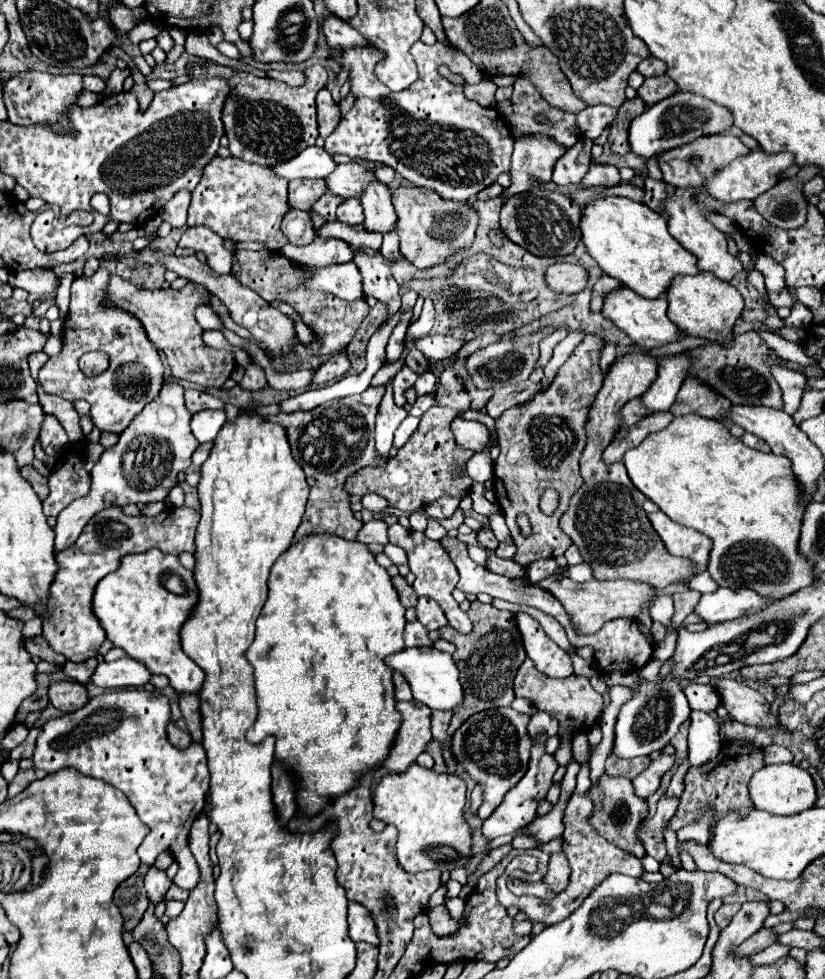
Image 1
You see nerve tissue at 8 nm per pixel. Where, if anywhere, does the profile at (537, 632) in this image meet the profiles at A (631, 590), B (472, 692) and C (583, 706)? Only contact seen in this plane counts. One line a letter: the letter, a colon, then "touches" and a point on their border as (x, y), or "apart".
A: apart
B: touches (520, 636)
C: touches (546, 674)

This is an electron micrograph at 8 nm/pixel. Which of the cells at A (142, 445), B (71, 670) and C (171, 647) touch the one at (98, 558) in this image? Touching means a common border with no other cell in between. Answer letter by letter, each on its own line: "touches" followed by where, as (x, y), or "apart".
A: touches (85, 525)
B: touches (80, 661)
C: touches (115, 570)

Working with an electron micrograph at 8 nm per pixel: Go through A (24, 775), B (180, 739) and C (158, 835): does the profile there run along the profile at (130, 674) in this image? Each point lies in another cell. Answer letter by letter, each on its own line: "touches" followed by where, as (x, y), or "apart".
A: apart
B: apart
C: touches (124, 687)

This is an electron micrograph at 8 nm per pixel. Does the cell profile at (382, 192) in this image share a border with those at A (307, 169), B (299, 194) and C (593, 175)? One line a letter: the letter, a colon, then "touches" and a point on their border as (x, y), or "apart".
A: apart
B: apart
C: apart

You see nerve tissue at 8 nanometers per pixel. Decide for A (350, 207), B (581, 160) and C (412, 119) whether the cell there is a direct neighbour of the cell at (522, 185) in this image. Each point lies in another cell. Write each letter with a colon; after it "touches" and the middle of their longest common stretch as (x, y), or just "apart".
A: apart
B: touches (555, 163)
C: touches (511, 153)

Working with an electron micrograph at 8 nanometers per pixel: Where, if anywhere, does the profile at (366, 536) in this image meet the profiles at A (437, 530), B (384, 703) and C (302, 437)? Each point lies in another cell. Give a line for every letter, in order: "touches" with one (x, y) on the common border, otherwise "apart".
A: apart
B: touches (362, 542)
C: touches (359, 531)

